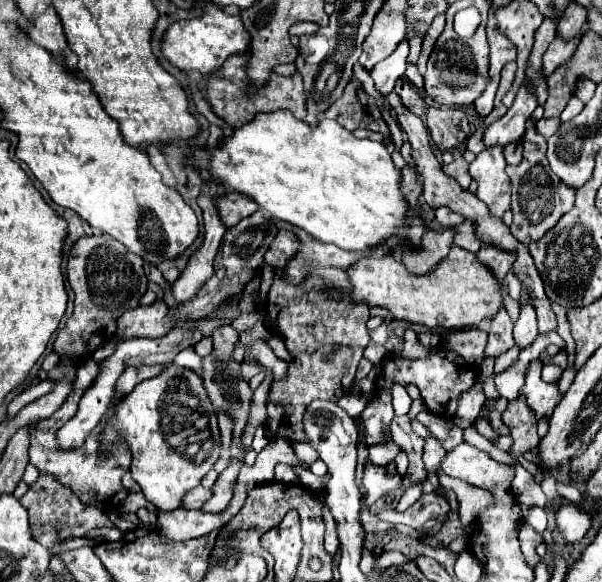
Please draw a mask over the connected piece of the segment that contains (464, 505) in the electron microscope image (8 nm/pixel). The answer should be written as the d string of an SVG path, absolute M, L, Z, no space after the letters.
M437 468L437 478L439 478L439 484L445 488L445 490L453 490L457 494L457 500L459 500L459 520L461 520L461 526L467 526L471 524L473 520L473 514L479 512L483 506L487 506L489 502L493 502L493 496L489 496L485 490L481 488L473 488L457 478L451 478L447 476L441 468Z

